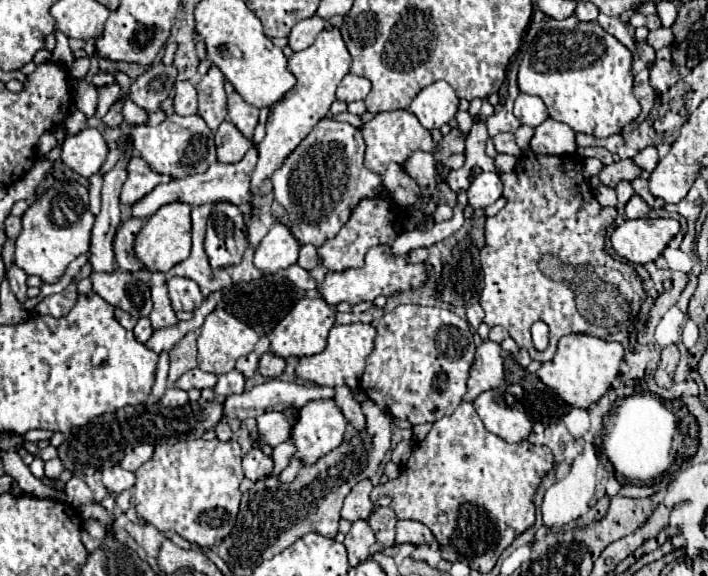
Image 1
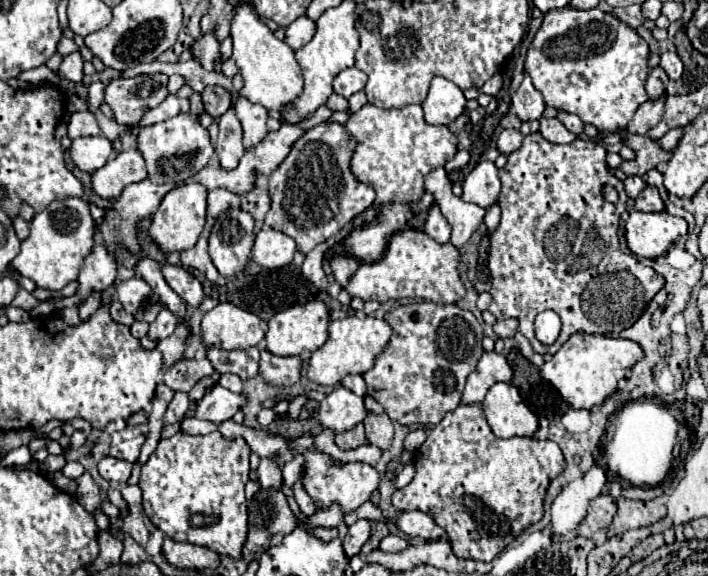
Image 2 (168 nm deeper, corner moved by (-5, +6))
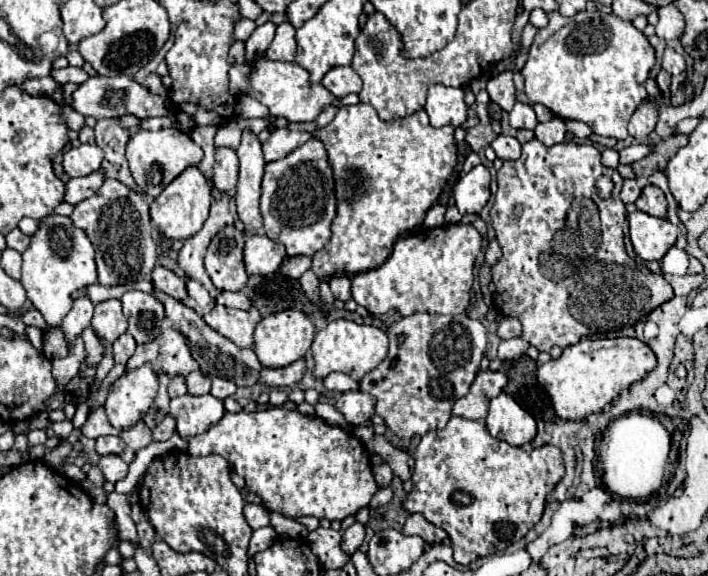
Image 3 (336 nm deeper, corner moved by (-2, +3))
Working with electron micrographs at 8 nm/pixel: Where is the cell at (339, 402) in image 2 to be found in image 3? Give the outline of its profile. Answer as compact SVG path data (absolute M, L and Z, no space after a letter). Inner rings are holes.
M357 389L357 391L343 393L335 407L345 415L347 423L361 425L361 423L367 423L375 415L375 403L377 399L373 395Z

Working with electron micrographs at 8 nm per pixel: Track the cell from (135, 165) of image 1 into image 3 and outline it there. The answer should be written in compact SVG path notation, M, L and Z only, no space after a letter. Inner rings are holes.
M95 171L95 173L85 175L85 177L69 179L65 183L65 197L63 197L63 201L75 205L77 201L83 201L85 197L91 197L93 193L97 193L97 189L101 187L103 179L105 177L101 177L101 171Z

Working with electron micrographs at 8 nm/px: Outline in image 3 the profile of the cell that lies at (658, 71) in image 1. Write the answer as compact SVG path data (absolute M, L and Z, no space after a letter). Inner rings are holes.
M667 47L663 53L663 69L669 71L671 75L679 75L681 71L685 71L685 59L683 55L679 55L675 49Z

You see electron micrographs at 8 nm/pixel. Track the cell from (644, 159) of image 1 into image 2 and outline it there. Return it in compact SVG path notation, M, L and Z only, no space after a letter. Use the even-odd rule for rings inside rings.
M676 128L676 130L670 130L668 134L664 134L660 140L658 140L658 144L666 150L666 152L670 152L670 150L674 150L676 148L676 144L678 144L678 140L680 140L680 136L682 136L682 128Z

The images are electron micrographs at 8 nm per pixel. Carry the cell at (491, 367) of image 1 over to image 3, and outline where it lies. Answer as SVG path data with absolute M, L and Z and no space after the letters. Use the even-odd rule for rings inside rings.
M501 371L479 373L471 385L469 395L457 399L451 413L465 419L473 419L473 421L483 421L487 417L489 401L497 397L505 385L507 385L507 377Z

